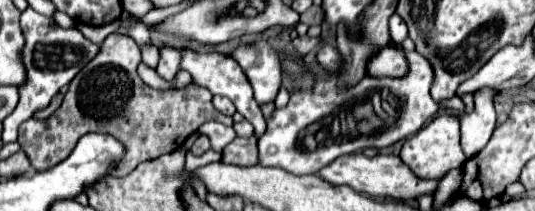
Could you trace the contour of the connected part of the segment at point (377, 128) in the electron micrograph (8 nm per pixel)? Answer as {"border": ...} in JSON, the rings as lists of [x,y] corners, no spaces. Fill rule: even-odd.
{"border":[[[406,51],[406,57],[408,57],[410,73],[402,79],[364,77],[352,89],[338,89],[336,79],[326,77],[324,81],[318,81],[312,91],[294,93],[290,97],[290,103],[284,109],[276,109],[274,115],[270,117],[268,129],[258,141],[258,151],[260,151],[258,163],[280,167],[284,171],[292,171],[294,175],[308,173],[306,169],[314,169],[314,173],[318,173],[320,167],[326,167],[328,163],[332,163],[332,159],[338,159],[340,155],[356,153],[366,147],[388,147],[400,139],[406,139],[408,135],[414,135],[424,125],[424,121],[438,111],[438,103],[430,99],[430,85],[434,79],[434,71],[428,59],[424,59],[416,51]]]}

